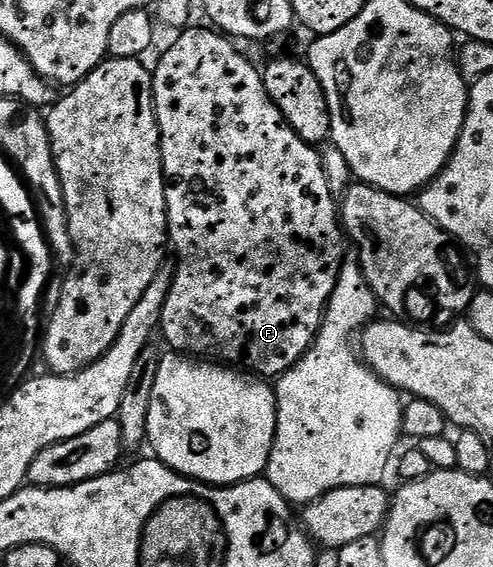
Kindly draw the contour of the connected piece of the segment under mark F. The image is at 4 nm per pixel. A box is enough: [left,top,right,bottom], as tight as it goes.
[151,26,346,378]

